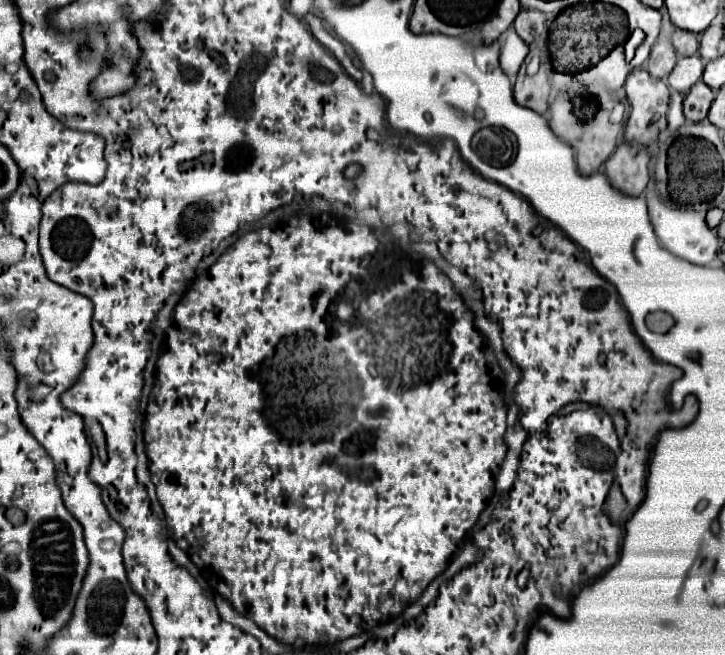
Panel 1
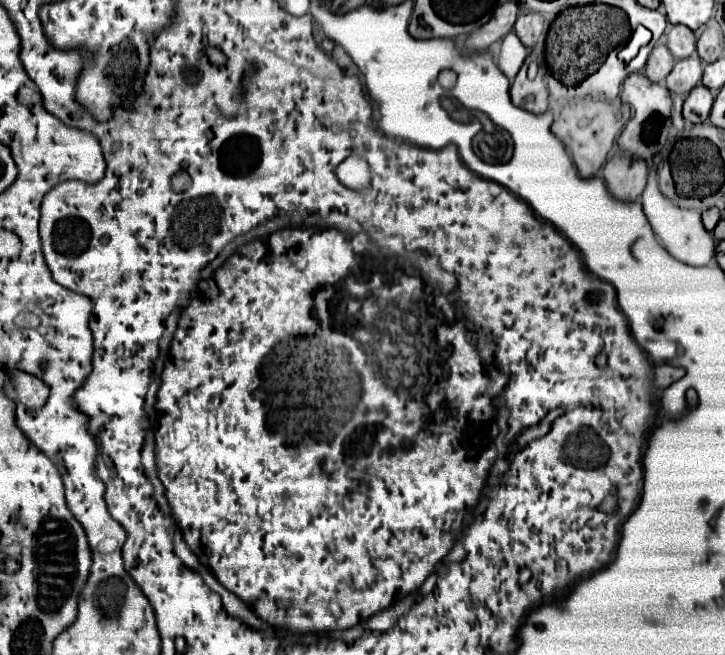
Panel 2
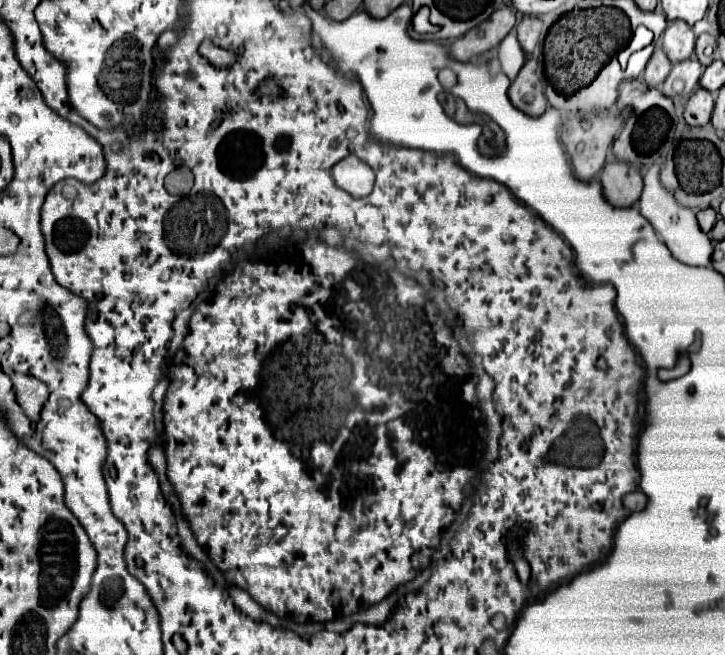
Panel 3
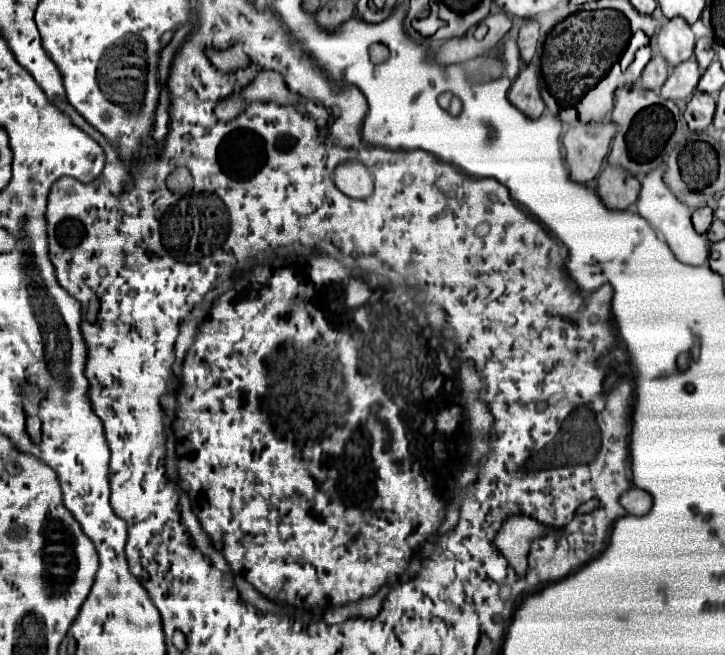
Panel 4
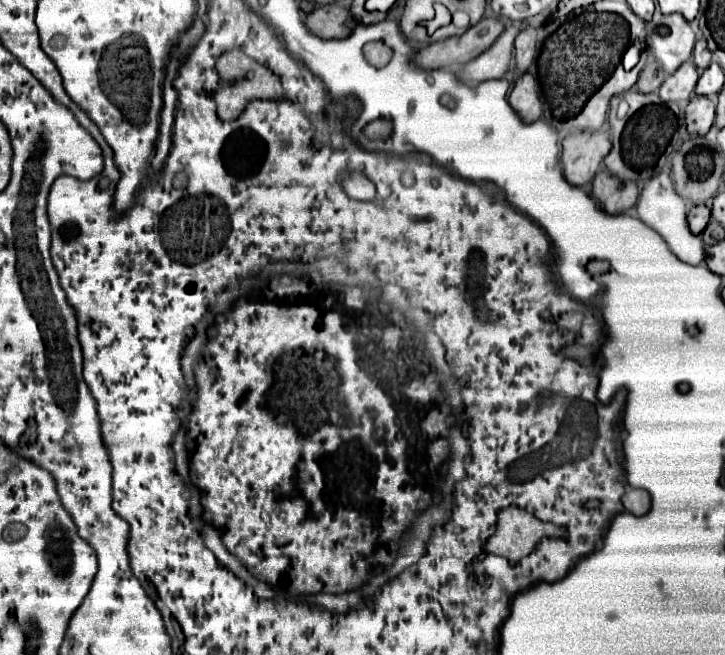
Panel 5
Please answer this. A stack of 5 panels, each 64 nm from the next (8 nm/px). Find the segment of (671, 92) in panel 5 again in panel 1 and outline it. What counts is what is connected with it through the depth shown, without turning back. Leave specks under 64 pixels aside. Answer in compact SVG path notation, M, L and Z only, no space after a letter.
M698 54L680 58L668 76L668 84L670 88L686 94L698 80L702 80L702 72L704 72L704 60Z

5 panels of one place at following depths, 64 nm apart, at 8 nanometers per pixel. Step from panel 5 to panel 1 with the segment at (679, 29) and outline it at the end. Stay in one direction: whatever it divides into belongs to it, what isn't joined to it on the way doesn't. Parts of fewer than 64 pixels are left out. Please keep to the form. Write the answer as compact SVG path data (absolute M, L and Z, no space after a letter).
M676 30L672 34L672 44L674 44L676 52L682 56L692 56L698 52L698 36L692 32L686 32L686 30Z

